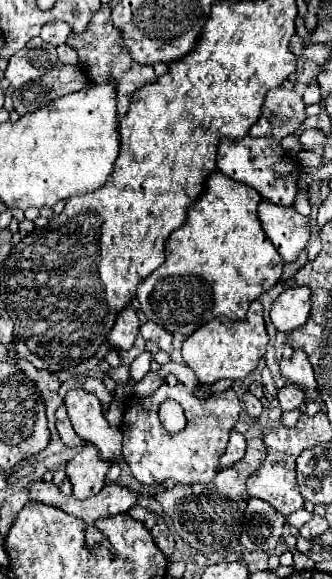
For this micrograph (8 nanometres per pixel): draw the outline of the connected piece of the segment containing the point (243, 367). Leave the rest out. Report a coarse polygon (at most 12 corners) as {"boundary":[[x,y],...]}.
{"boundary":[[263,306],[243,320],[225,316],[183,342],[201,384],[243,380],[269,336]]}

